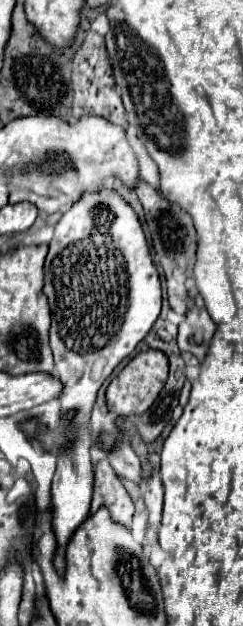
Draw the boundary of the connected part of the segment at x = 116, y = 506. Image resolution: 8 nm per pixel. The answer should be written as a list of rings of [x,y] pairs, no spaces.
[[[107,459],[99,461],[95,467],[95,493],[93,493],[91,513],[99,511],[99,507],[107,507],[115,523],[127,529],[131,527],[131,517],[135,513],[133,501]]]

